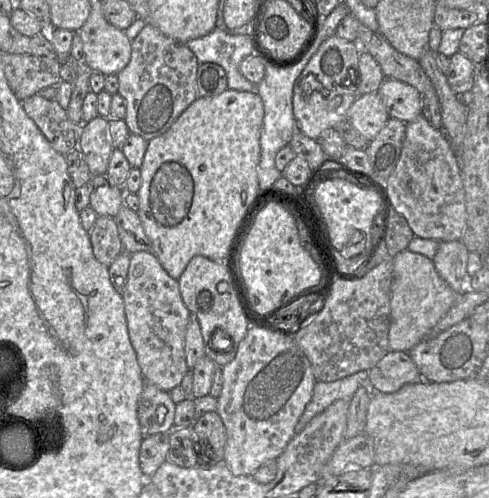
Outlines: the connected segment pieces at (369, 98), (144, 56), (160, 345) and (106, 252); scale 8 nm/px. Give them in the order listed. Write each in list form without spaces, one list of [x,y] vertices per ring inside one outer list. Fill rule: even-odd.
[[[377,92],[360,95],[347,113],[347,120],[367,141],[376,137],[389,118]]]
[[[147,23],[131,43],[129,63],[117,74],[118,93],[126,101],[124,121],[130,133],[137,134],[146,141],[165,133],[175,120],[198,98],[198,66],[196,56],[185,44],[165,36],[151,23]]]
[[[152,252],[131,254],[127,282],[121,293],[128,335],[146,383],[164,391],[179,386],[187,371],[184,338],[191,313],[183,303],[178,280],[173,279]]]
[[[98,216],[88,233],[95,257],[109,267],[122,252],[122,244],[114,219],[108,216]]]

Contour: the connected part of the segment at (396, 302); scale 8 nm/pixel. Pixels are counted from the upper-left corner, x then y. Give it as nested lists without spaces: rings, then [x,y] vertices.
[[[408,249],[393,259],[391,286],[389,349],[409,352],[428,336],[431,329],[456,303],[459,294],[437,273],[433,261]]]

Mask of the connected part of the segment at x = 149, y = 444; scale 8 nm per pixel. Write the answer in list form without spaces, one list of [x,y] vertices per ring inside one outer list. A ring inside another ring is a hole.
[[[169,433],[144,436],[139,452],[139,464],[145,478],[152,476],[167,461],[169,447]]]

